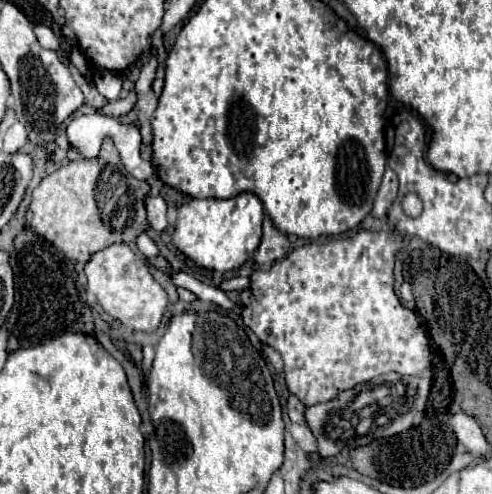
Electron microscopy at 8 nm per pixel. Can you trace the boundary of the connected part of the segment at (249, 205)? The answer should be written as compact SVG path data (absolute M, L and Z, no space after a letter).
M250 192L228 200L190 200L178 208L172 244L198 266L214 272L228 272L240 268L256 252L262 238L262 220L262 202Z

